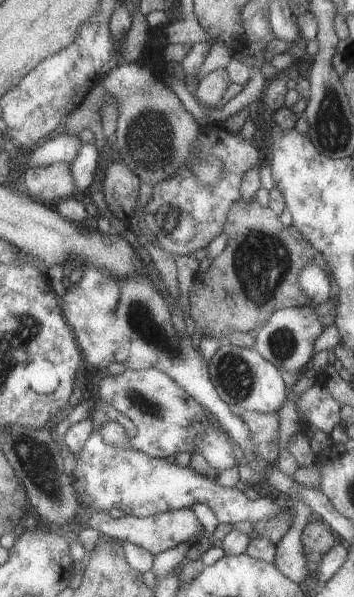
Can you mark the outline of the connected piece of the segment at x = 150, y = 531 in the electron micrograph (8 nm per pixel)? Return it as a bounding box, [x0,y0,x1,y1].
[80,508,201,556]

